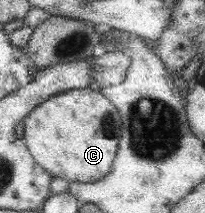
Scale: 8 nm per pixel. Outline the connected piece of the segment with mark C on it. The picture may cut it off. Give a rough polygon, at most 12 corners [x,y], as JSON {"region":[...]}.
{"region":[[96,87],[53,96],[24,124],[53,177],[111,174],[119,108]]}

